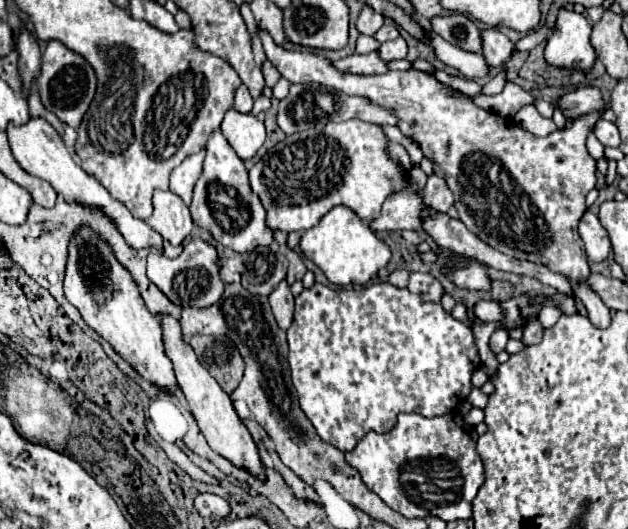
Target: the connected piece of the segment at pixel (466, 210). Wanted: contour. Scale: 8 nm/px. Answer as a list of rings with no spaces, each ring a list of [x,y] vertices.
[[[260,30],[260,40],[264,44],[266,58],[278,68],[278,72],[288,82],[314,82],[322,86],[330,86],[334,90],[346,92],[350,96],[364,96],[372,104],[388,108],[398,118],[398,128],[404,136],[412,138],[424,158],[434,164],[434,172],[444,176],[448,188],[454,194],[454,206],[460,214],[464,226],[474,232],[482,242],[492,246],[494,250],[514,256],[518,260],[530,260],[536,264],[546,264],[552,272],[568,276],[572,282],[582,282],[588,278],[590,268],[584,252],[584,244],[578,236],[578,222],[586,212],[584,198],[596,184],[596,160],[586,150],[586,136],[598,122],[604,110],[588,112],[580,116],[570,130],[556,130],[546,138],[538,138],[528,130],[520,128],[512,118],[502,118],[494,112],[478,108],[470,96],[460,94],[454,96],[452,88],[440,82],[434,74],[422,70],[392,70],[382,76],[354,76],[338,72],[328,58],[316,56],[312,52],[286,50],[270,38],[268,32]]]

